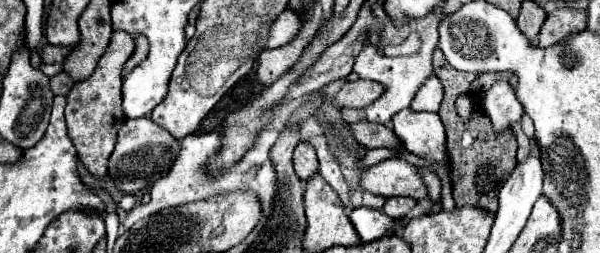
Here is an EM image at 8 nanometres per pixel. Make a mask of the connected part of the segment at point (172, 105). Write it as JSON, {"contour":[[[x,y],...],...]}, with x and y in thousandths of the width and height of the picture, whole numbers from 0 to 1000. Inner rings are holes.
{"contour":[[[310,178],[307,209],[297,233],[297,257],[283,312],[283,360],[277,391],[253,439],[250,470],[277,510],[290,549],[303,549],[317,526],[323,526],[333,494],[333,478],[343,462],[343,447],[370,391],[373,368],[357,368],[357,383],[333,383],[317,352],[317,320],[303,304],[303,225],[317,209],[323,178]]]}

